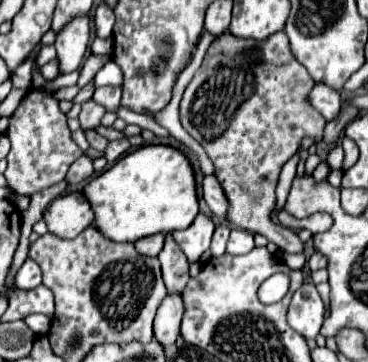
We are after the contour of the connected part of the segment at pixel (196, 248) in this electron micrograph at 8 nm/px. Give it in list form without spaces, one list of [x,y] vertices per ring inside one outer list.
[[[198,214],[196,220],[186,230],[172,232],[174,242],[186,254],[188,262],[196,262],[204,250],[210,246],[210,238],[214,232],[214,222],[206,214]]]

